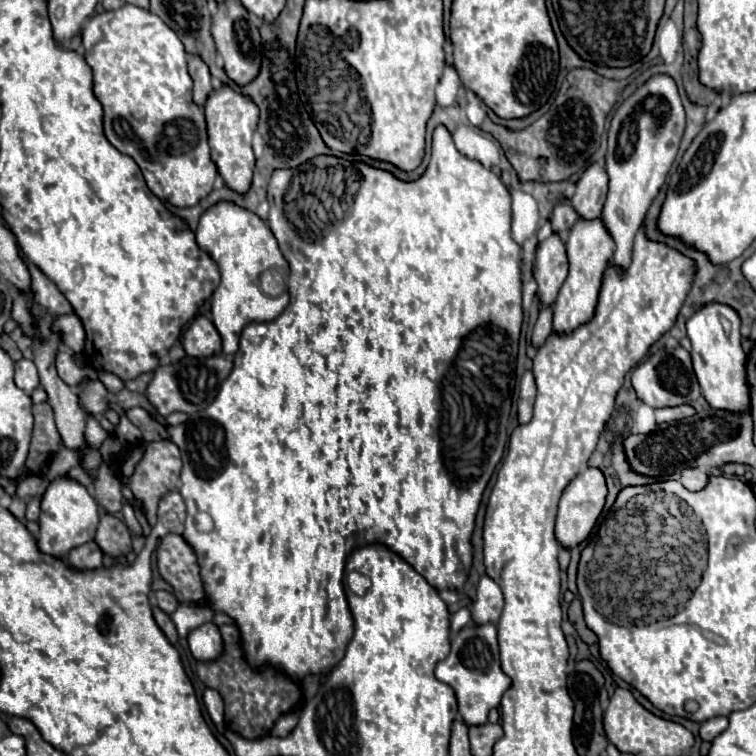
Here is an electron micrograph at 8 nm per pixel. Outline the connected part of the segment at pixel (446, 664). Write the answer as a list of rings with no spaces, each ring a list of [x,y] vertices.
[[[469,622],[459,630],[459,634],[451,642],[451,652],[445,660],[441,660],[435,668],[435,678],[449,684],[455,690],[459,714],[463,716],[467,726],[485,724],[491,708],[499,706],[503,692],[511,686],[511,678],[503,674],[499,662],[499,644],[497,644],[497,626],[495,624],[475,624]]]

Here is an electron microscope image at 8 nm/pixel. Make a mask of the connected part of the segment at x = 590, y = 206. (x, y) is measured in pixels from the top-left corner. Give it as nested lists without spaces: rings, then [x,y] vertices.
[[[593,162],[579,178],[571,204],[581,218],[597,218],[603,210],[605,198],[607,198],[607,172],[599,162]]]

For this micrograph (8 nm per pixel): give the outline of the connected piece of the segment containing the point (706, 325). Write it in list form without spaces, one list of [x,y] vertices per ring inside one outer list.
[[[711,302],[701,306],[687,320],[687,336],[691,340],[691,358],[693,370],[701,386],[701,394],[705,400],[717,410],[741,412],[749,404],[749,386],[747,386],[747,356],[741,348],[741,318],[731,310],[731,306],[723,306],[721,302]]]

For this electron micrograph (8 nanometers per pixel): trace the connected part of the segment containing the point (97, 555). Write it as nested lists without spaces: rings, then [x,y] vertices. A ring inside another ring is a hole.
[[[95,540],[85,542],[81,546],[71,548],[71,552],[67,554],[67,564],[77,568],[77,570],[99,568],[99,566],[103,566],[103,552]]]

